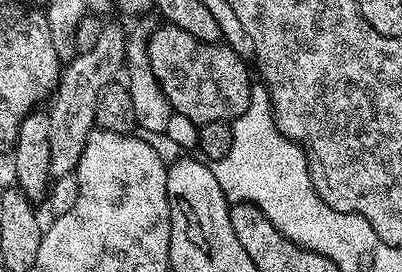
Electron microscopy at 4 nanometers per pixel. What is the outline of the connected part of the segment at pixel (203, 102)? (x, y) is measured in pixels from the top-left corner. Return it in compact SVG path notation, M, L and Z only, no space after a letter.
M161 23L149 36L151 71L169 100L172 112L187 115L199 127L216 121L233 122L247 111L254 82L249 81L246 58L239 56L230 45L215 41L200 41L187 31Z

